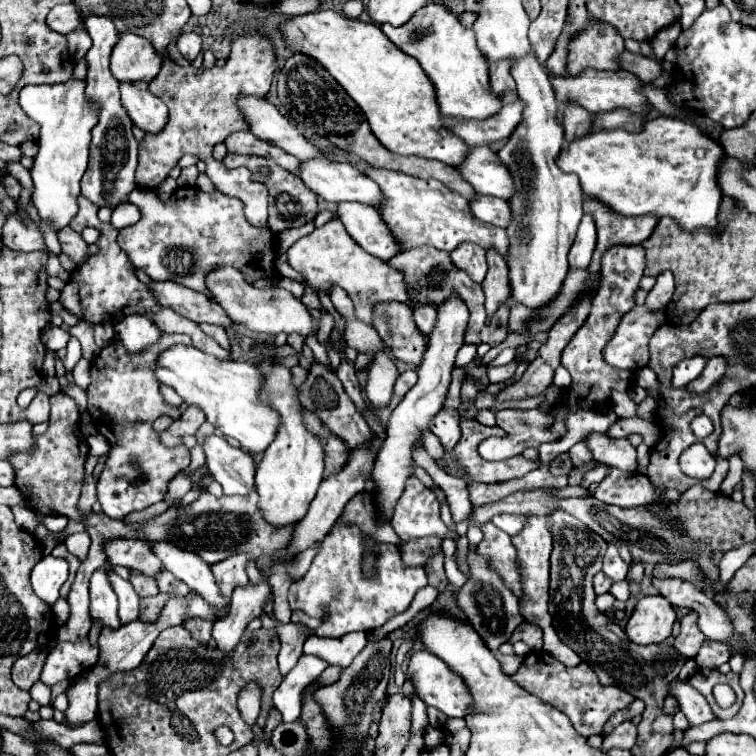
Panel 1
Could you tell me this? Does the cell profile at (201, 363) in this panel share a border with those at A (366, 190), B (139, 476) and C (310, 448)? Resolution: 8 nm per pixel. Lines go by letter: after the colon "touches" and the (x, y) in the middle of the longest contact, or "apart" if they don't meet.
A: apart
B: touches (157, 358)
C: touches (267, 405)

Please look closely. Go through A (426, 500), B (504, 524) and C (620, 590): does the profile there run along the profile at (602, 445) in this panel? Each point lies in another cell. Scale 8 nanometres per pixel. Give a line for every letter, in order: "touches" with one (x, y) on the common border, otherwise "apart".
A: apart
B: apart
C: apart

